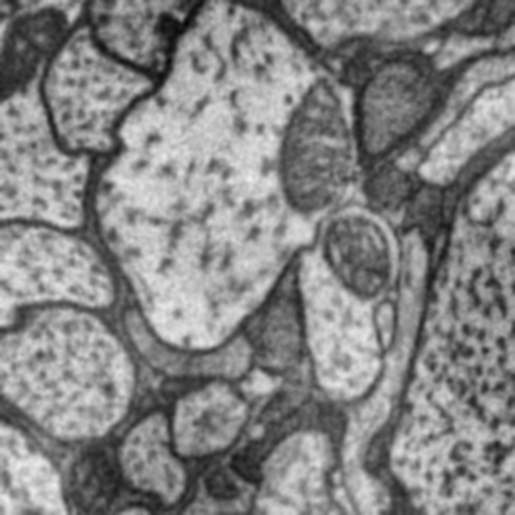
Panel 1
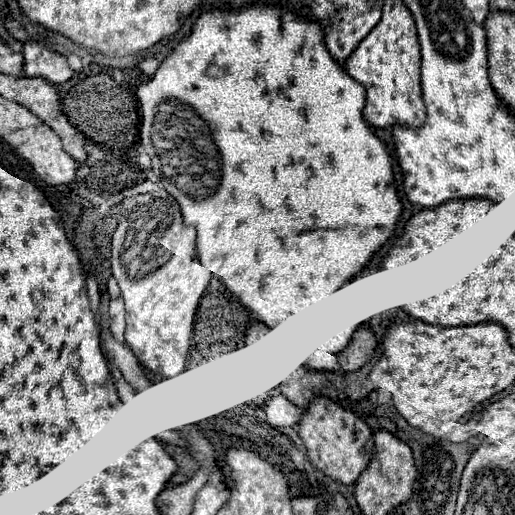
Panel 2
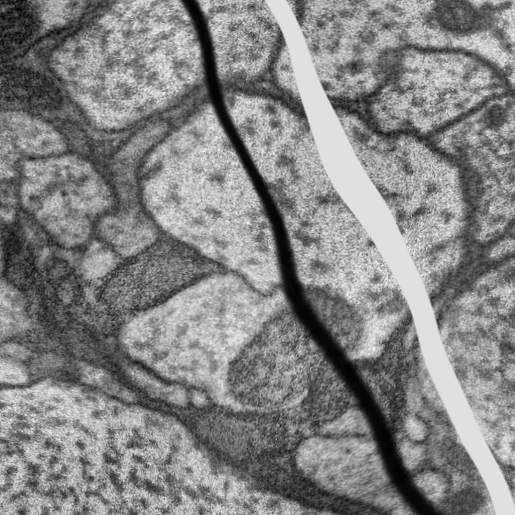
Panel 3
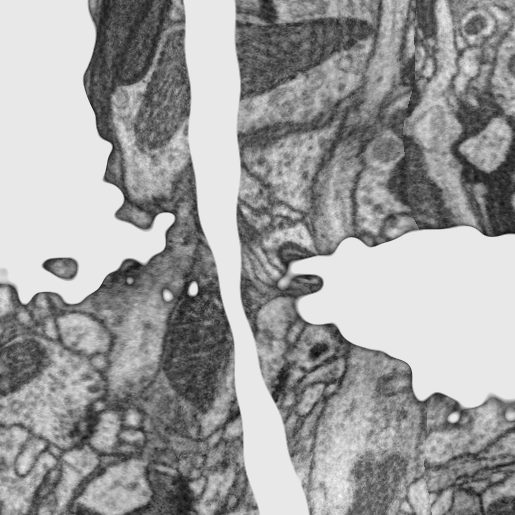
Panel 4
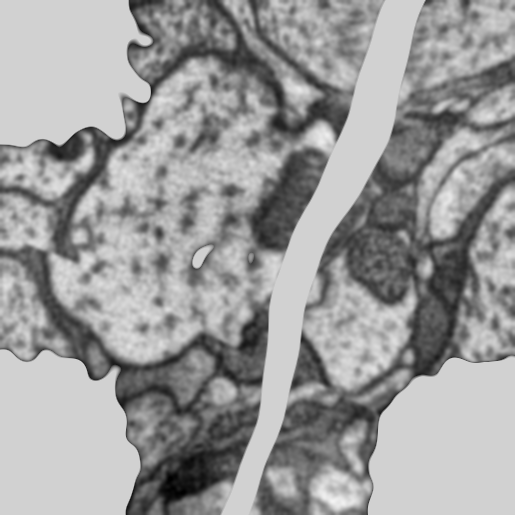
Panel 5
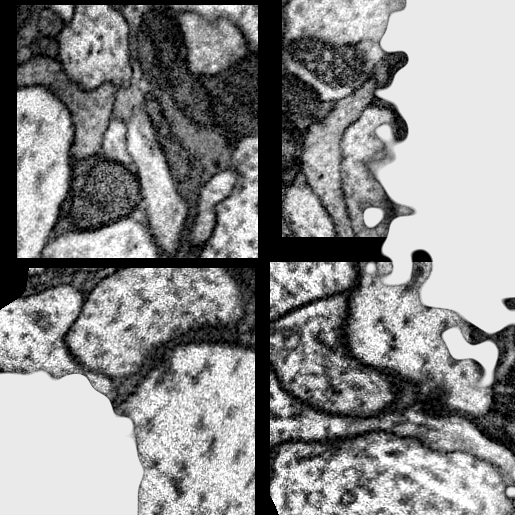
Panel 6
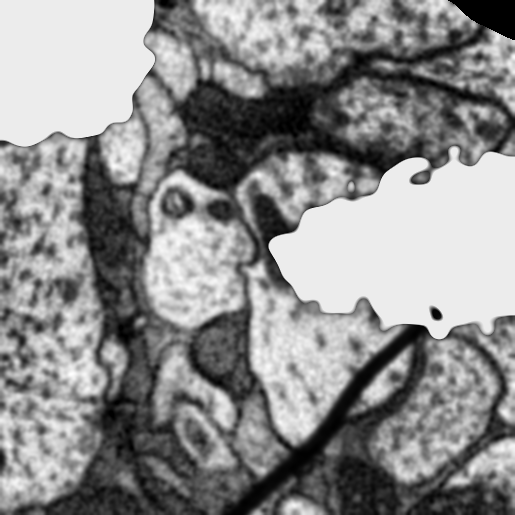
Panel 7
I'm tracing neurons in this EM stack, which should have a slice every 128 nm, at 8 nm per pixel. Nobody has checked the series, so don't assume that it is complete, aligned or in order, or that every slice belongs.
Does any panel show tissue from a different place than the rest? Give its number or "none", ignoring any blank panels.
4

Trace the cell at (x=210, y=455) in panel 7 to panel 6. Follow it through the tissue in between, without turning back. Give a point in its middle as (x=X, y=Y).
(x=165, y=206)

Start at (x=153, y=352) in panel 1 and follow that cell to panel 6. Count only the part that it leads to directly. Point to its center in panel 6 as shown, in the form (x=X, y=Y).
(x=91, y=110)

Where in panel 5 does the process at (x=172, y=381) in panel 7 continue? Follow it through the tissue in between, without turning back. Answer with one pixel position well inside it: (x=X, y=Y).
(x=221, y=391)

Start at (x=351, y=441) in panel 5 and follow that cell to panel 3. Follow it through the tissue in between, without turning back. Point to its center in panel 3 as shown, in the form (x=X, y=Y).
(x=7, y=371)

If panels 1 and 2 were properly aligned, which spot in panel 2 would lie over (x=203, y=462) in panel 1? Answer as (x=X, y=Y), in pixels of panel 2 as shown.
(x=335, y=475)

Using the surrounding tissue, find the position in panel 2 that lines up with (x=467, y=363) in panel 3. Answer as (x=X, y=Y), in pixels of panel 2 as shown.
(x=121, y=35)

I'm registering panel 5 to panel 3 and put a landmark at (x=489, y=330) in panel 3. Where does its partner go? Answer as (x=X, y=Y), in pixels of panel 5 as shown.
(x=306, y=16)

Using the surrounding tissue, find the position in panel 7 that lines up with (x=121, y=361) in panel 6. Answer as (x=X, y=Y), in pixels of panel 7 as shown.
(x=428, y=356)

